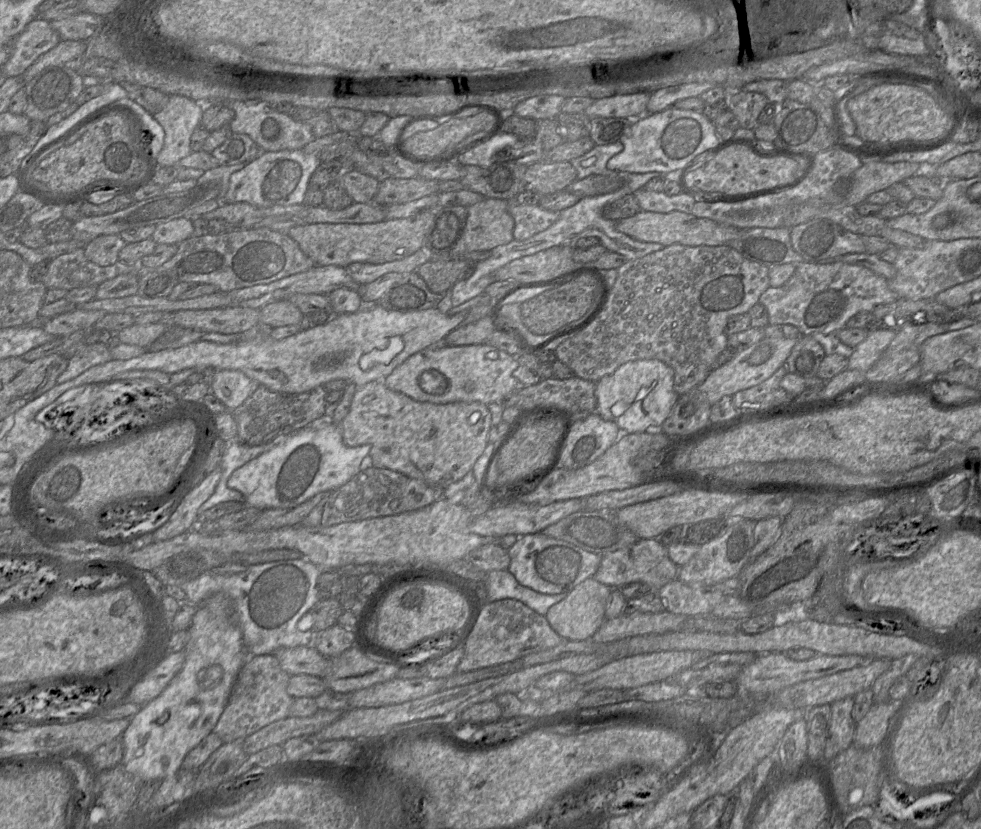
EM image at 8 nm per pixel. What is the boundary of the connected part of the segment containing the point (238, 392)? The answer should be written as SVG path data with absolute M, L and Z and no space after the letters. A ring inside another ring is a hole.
M218 370L210 391L225 405L234 410L250 397L259 387L259 383L239 370Z

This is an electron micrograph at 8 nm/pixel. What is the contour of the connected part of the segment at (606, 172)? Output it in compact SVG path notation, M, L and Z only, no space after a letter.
M619 141L607 145L595 145L589 152L572 159L570 162L577 172L577 179L586 178L592 174L607 177L617 177L618 171L607 168L608 160L623 150Z

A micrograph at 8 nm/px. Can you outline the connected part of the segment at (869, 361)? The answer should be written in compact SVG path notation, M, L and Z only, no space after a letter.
M886 327L870 331L866 338L853 348L847 368L866 372L880 358L895 336L896 331Z

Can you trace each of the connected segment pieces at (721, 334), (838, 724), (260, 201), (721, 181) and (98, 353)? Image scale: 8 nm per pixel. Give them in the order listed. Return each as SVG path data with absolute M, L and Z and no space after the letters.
M672 244L664 246L661 250L647 254L635 260L627 260L617 269L615 283L610 287L607 300L601 312L586 328L578 333L565 338L555 346L557 359L569 366L579 378L597 382L602 377L612 374L622 364L637 359L658 359L674 369L674 389L678 395L689 392L692 388L697 388L707 378L712 370L712 364L718 355L727 347L726 325L731 316L747 313L755 305L761 294L770 287L769 267L745 258L736 249L729 245L698 245L686 246Z
M846 697L831 704L831 722L823 760L829 762L853 744L856 722L852 717L854 697Z
M302 149L265 151L230 176L224 203L247 202L261 208L305 204L310 178L320 163L316 156Z
M744 145L728 146L698 168L685 176L688 186L701 188L707 191L730 195L743 195L752 192L768 191L779 188L781 185L795 181L805 168L805 162L783 155L762 157Z
M103 343L86 344L68 360L65 371L57 378L57 384L76 378L89 368L112 360L108 345Z

